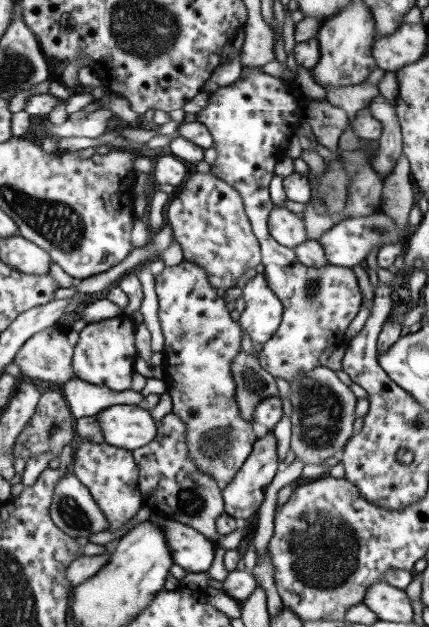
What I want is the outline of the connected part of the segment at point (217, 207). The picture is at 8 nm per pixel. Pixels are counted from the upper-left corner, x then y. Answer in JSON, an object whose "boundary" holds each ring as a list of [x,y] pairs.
{"boundary":[[[196,172],[187,178],[185,186],[167,208],[167,225],[171,226],[172,240],[176,240],[181,246],[184,260],[190,260],[205,269],[211,286],[222,299],[228,288],[236,286],[240,276],[262,262],[260,244],[252,231],[241,195],[215,175]]]}

